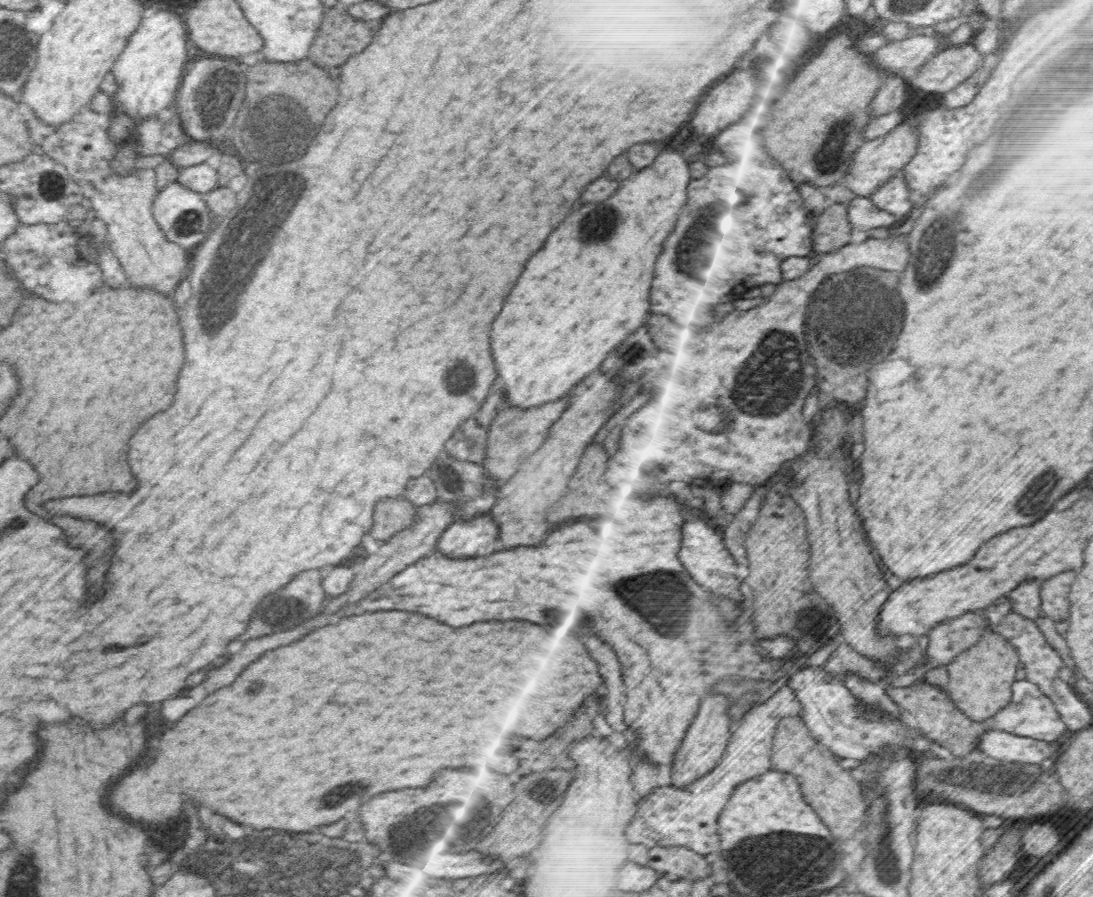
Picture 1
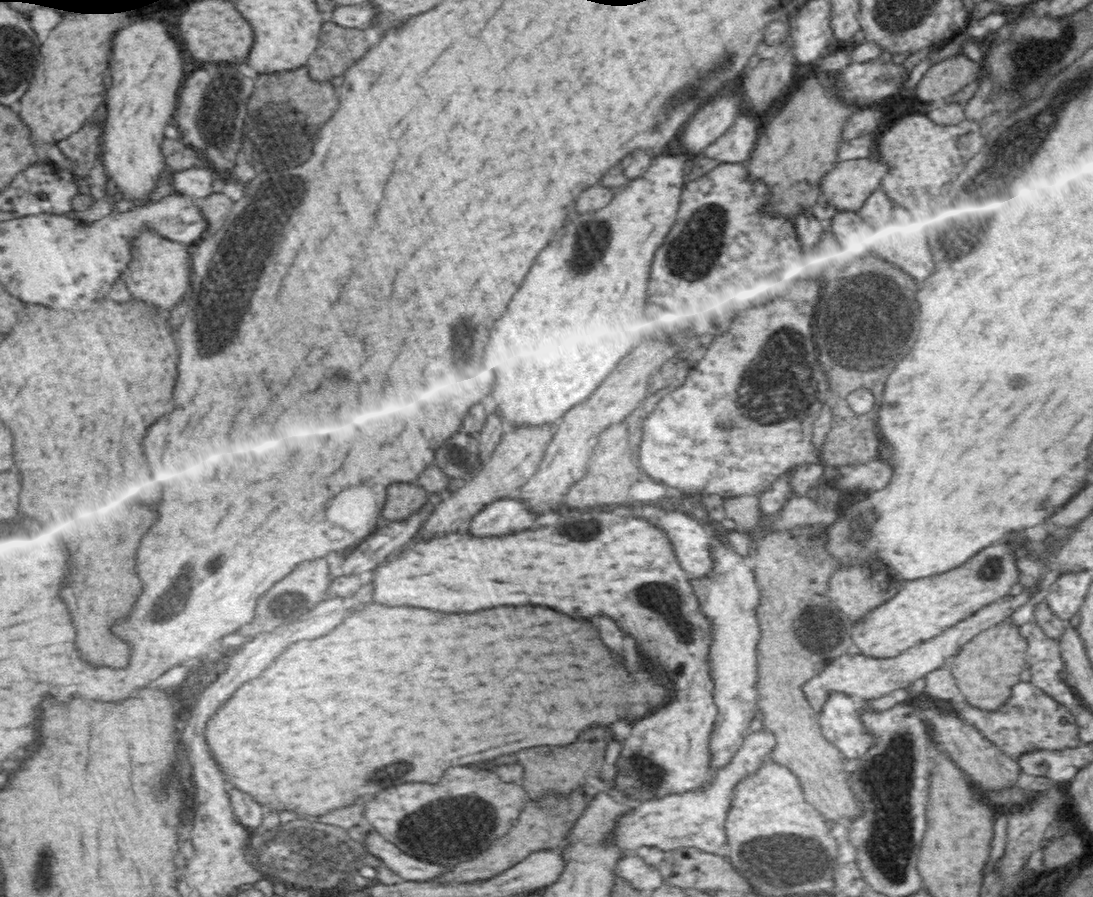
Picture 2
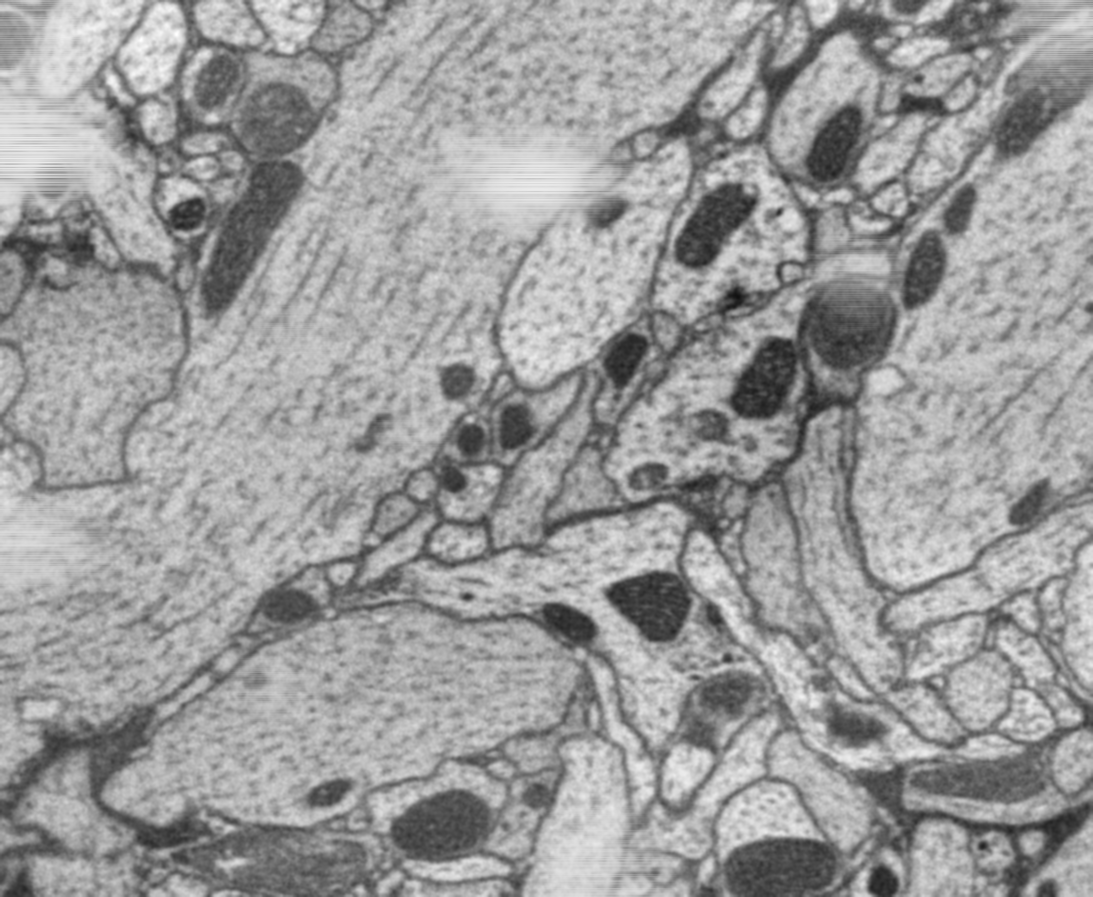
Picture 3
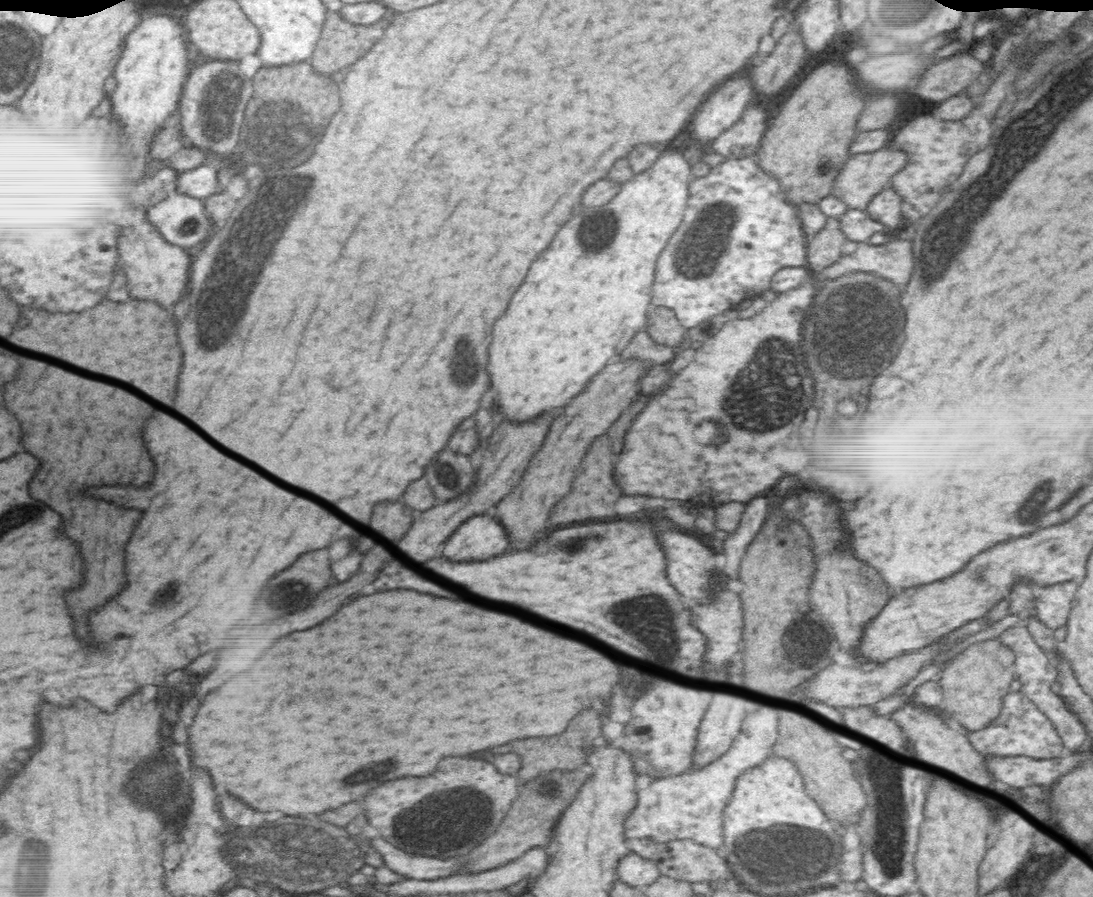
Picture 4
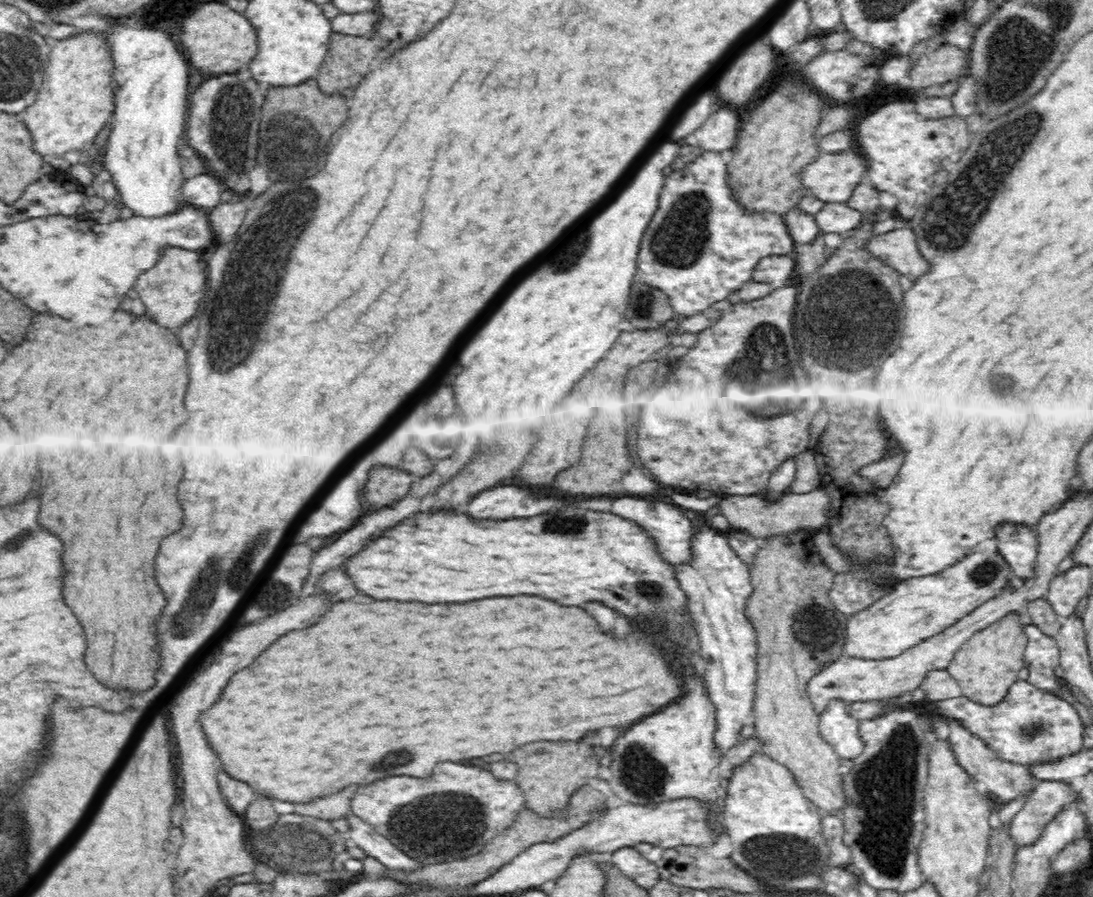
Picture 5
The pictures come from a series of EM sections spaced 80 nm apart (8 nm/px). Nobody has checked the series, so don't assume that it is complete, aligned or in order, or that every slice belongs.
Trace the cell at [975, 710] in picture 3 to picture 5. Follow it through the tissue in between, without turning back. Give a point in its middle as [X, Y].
[987, 666]

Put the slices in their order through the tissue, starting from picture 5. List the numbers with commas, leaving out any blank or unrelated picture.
5, 2, 4, 1, 3

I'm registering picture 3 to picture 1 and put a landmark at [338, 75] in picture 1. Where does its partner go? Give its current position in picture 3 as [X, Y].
[341, 69]

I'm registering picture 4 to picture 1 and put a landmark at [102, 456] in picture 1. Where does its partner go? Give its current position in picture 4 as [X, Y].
[110, 440]

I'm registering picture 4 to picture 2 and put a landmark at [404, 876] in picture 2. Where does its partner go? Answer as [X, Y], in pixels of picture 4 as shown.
[399, 874]

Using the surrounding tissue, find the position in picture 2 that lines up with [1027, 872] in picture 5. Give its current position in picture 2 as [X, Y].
[1028, 871]

